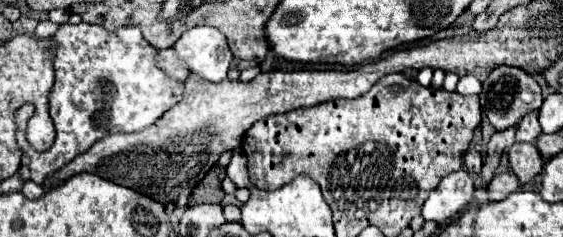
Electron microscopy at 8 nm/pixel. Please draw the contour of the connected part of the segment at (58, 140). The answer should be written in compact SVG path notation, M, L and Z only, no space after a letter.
M61 24L55 38L55 82L49 92L49 110L53 110L51 117L55 126L55 142L49 150L37 152L25 136L27 122L33 116L35 108L33 106L23 106L17 112L17 142L21 150L31 158L29 170L31 170L31 180L39 186L45 184L49 176L53 176L59 168L69 164L75 156L87 152L97 140L115 134L115 132L139 132L151 124L155 124L165 110L181 102L183 98L183 82L167 76L155 62L157 48L153 48L141 34L137 26L123 26L117 28L115 32L105 30L103 26L93 26L93 24Z

